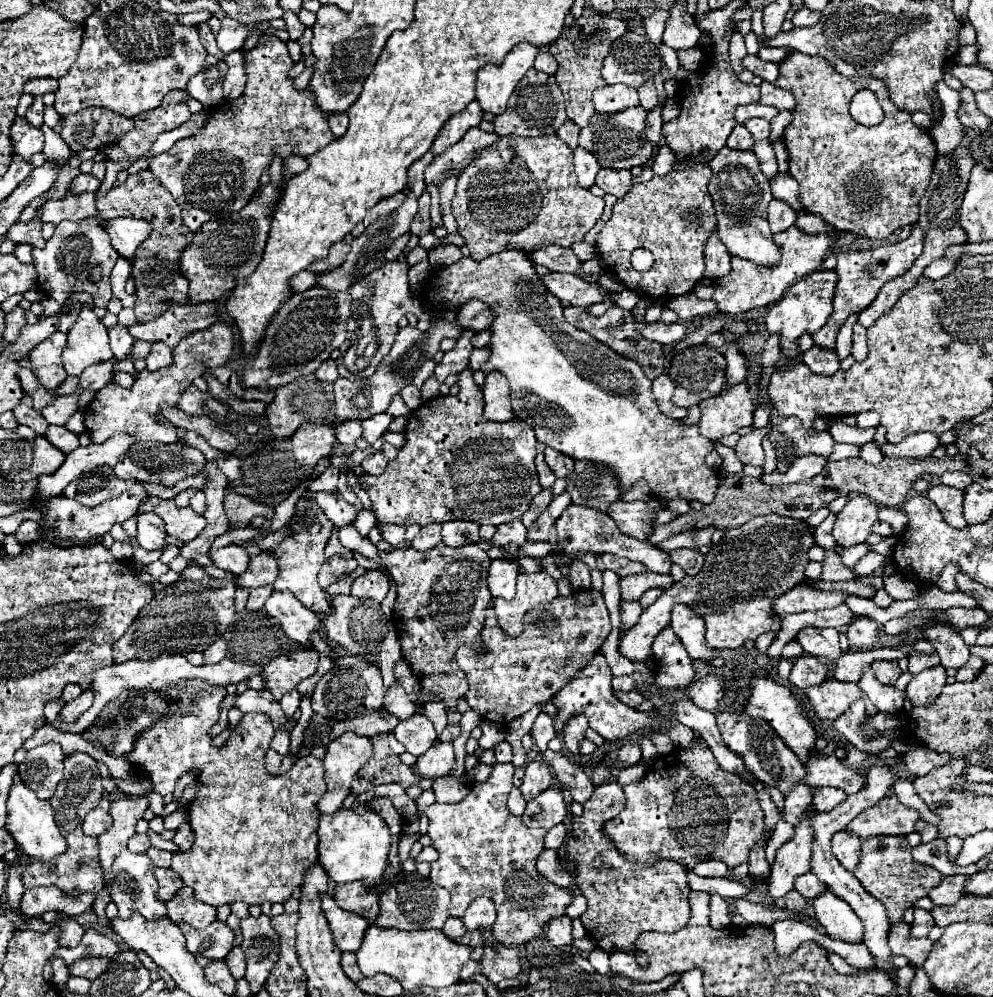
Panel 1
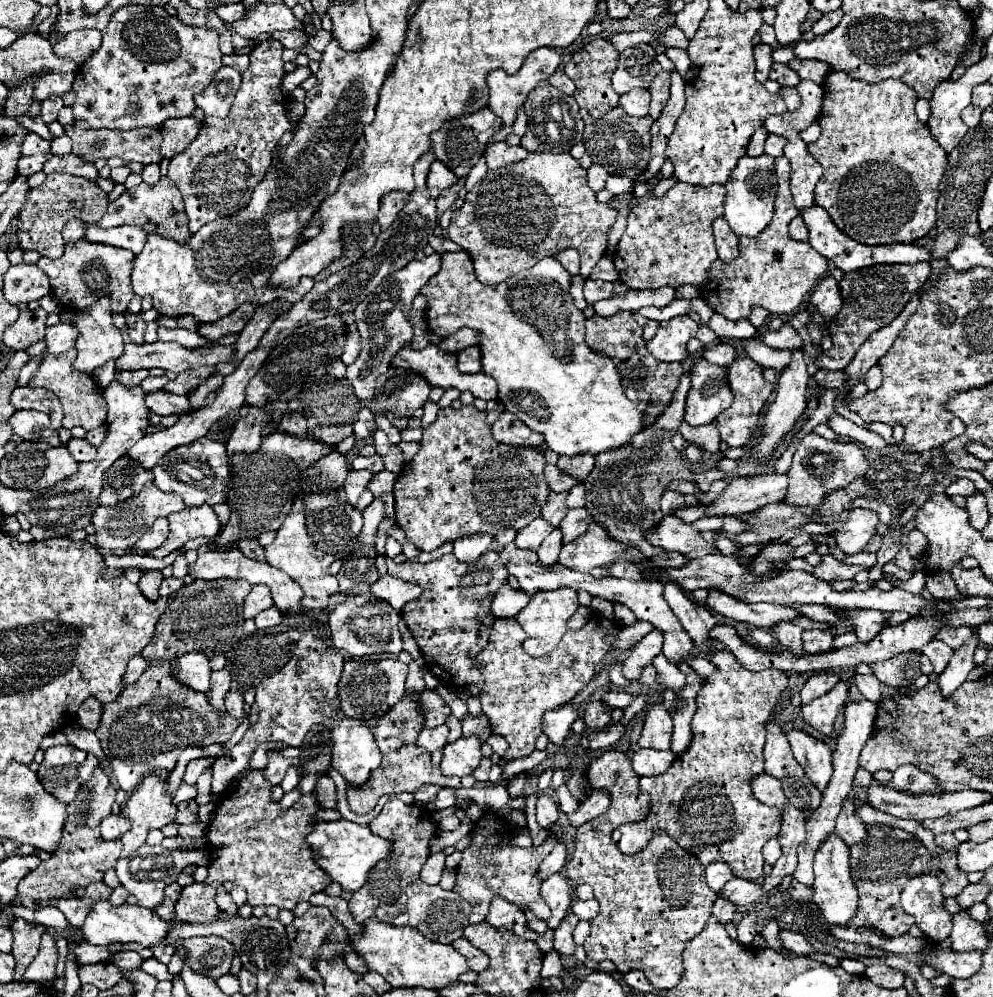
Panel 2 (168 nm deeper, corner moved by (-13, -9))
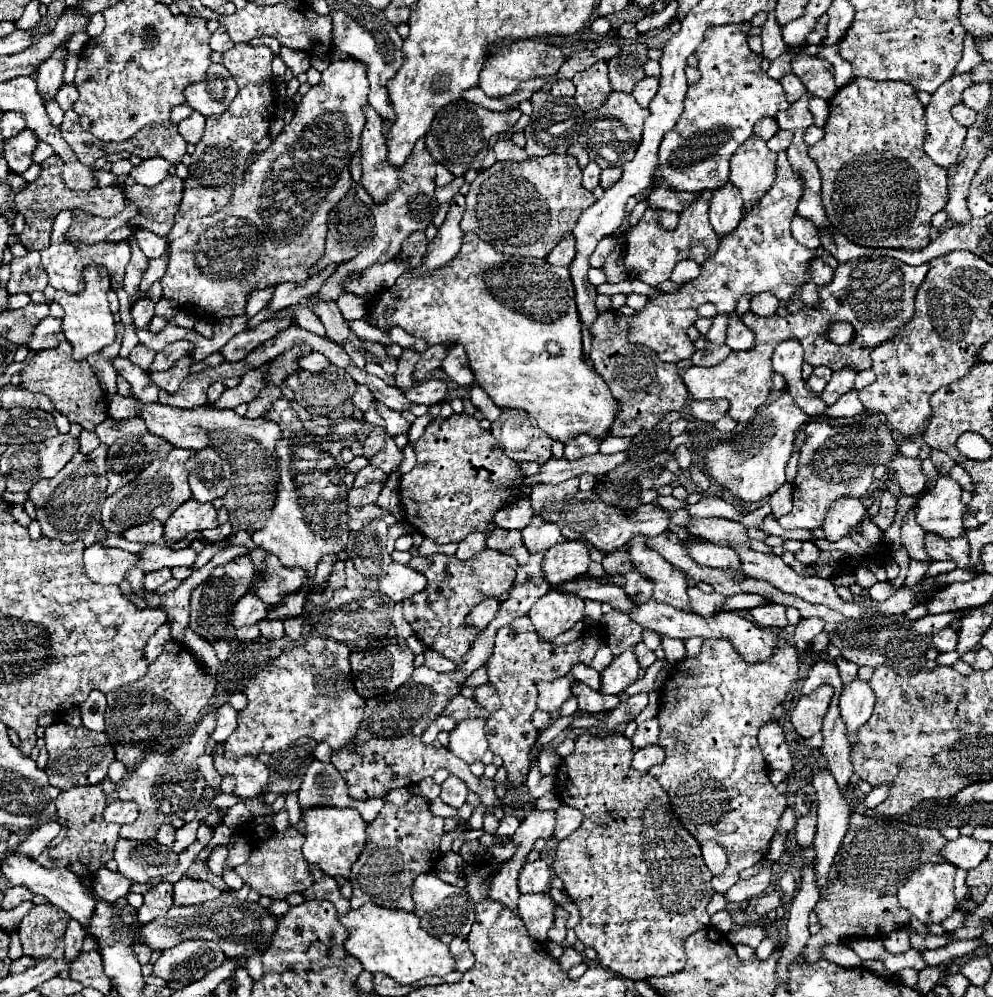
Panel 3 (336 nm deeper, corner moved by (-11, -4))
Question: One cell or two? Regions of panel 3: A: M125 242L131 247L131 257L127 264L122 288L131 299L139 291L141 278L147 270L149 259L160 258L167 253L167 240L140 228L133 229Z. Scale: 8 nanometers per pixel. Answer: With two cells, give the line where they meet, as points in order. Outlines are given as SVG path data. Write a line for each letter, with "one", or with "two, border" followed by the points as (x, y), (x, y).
A: two, border (128, 244), (135, 243), (148, 259)

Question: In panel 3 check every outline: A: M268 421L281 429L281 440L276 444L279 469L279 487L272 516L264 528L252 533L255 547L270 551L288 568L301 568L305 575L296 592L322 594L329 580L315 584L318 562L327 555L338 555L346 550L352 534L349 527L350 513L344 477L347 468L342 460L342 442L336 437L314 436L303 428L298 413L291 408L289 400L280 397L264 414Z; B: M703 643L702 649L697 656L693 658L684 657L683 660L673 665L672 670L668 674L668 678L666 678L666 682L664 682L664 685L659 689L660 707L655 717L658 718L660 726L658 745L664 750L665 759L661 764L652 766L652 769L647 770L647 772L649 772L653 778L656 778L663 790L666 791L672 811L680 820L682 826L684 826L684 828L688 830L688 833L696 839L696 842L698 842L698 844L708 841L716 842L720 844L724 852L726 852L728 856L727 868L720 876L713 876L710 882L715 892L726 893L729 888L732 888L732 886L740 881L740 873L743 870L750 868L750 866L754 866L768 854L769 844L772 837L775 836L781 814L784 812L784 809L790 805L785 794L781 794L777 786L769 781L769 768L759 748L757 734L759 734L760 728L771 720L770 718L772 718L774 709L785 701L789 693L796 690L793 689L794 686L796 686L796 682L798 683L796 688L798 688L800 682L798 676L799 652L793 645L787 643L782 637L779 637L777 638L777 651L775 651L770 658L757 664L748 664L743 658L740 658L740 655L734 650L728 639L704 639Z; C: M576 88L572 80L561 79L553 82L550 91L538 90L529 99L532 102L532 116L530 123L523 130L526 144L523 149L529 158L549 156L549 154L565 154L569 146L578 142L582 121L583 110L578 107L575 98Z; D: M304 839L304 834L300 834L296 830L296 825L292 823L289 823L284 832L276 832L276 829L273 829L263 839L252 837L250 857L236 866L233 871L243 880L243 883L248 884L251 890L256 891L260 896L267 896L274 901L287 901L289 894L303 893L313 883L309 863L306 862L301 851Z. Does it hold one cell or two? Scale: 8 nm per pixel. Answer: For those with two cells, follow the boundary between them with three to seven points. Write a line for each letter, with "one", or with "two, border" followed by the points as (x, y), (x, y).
A: one
B: one
C: two, border (550, 91), (553, 96), (572, 97)
D: one

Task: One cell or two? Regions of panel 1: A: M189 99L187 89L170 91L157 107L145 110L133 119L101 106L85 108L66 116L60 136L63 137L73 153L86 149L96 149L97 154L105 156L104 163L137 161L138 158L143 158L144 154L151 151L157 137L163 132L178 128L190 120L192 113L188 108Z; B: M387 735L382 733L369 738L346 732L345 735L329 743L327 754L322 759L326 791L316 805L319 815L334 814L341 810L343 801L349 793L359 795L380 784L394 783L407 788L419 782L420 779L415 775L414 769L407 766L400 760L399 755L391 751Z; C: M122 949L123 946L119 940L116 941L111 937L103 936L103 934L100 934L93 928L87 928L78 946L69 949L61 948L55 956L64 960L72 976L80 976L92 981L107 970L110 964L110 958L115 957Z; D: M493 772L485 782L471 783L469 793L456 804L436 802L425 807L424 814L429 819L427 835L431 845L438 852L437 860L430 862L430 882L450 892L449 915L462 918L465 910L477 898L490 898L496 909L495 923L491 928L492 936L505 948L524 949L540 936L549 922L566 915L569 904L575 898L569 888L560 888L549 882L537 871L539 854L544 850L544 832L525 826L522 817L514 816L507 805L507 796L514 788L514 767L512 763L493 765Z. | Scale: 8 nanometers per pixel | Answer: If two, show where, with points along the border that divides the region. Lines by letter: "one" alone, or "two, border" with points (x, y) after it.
A: two, border (132, 119), (133, 124), (130, 129), (121, 133), (112, 142), (100, 145), (96, 149)
B: two, border (371, 738), (372, 754), (353, 776), (349, 788), (350, 792)
C: two, border (109, 959), (105, 956), (81, 958), (73, 961), (69, 967)
D: one

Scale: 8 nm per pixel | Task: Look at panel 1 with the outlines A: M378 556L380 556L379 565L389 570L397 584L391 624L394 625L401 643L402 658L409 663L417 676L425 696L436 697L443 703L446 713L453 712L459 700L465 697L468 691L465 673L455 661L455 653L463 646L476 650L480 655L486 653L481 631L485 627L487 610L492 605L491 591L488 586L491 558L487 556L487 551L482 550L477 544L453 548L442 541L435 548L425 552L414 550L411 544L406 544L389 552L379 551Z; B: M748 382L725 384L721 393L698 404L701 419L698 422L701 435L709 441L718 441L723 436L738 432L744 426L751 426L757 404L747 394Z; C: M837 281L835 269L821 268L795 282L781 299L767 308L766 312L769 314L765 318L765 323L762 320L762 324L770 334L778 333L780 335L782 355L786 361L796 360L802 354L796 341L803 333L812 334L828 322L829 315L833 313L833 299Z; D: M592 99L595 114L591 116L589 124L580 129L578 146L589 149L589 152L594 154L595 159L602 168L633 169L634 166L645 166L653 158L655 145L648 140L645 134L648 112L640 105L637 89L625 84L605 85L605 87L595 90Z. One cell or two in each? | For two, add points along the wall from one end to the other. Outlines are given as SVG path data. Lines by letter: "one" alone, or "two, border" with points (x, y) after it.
A: one
B: one
C: one
D: two, border (640, 105), (621, 109), (611, 114), (595, 111)

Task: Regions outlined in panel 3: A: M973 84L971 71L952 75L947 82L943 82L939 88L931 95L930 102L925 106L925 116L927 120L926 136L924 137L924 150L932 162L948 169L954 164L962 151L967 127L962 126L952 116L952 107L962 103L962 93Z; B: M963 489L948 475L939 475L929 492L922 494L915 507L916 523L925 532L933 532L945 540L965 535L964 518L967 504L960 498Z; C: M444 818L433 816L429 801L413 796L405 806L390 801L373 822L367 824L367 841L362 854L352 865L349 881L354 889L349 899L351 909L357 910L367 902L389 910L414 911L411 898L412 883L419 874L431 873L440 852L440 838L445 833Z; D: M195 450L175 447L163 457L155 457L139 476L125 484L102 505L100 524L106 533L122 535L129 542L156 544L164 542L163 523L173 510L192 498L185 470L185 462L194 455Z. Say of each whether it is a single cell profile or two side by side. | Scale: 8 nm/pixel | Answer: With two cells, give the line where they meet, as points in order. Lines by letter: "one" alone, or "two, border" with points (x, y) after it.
A: one
B: one
C: one
D: two, border (162, 523), (155, 518), (141, 524), (129, 526), (120, 534)

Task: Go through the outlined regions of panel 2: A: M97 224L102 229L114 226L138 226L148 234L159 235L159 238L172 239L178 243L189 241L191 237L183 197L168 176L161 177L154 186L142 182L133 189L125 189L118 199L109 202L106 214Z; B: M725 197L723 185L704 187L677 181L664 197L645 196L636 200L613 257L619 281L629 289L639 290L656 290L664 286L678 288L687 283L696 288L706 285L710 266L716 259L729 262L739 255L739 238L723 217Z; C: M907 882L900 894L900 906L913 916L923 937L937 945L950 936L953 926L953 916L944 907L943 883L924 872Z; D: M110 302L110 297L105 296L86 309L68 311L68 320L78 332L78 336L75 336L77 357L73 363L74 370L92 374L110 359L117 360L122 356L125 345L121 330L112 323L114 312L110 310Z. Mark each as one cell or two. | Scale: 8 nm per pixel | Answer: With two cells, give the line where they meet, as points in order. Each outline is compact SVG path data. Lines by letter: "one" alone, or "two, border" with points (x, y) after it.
A: one
B: two, border (722, 216), (719, 216), (711, 224), (715, 251), (719, 257)
C: one
D: one

